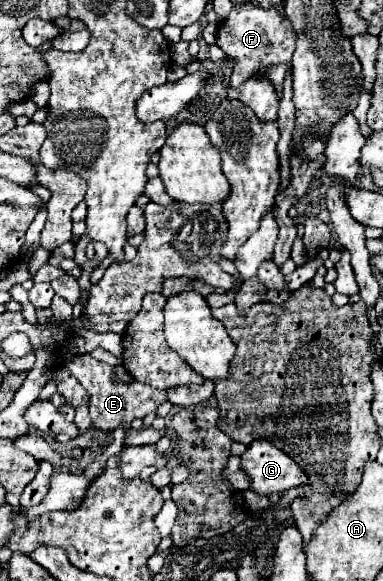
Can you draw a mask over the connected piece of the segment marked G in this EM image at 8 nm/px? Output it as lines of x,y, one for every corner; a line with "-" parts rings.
255,440
241,456
241,468
251,478
251,490
257,494
285,492
309,482
307,474
283,450
267,440

